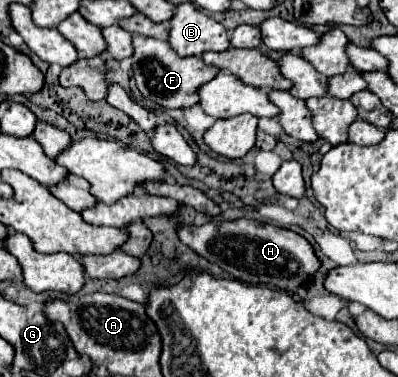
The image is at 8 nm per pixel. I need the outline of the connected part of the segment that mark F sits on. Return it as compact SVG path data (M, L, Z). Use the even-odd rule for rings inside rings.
M134 36L132 50L134 50L132 76L136 80L136 86L144 98L148 98L150 102L154 102L158 106L166 106L166 108L194 106L198 102L196 88L202 86L204 82L208 82L210 78L214 78L218 72L218 68L204 64L202 58L198 58L198 56L188 56L188 58L178 56L164 40Z

